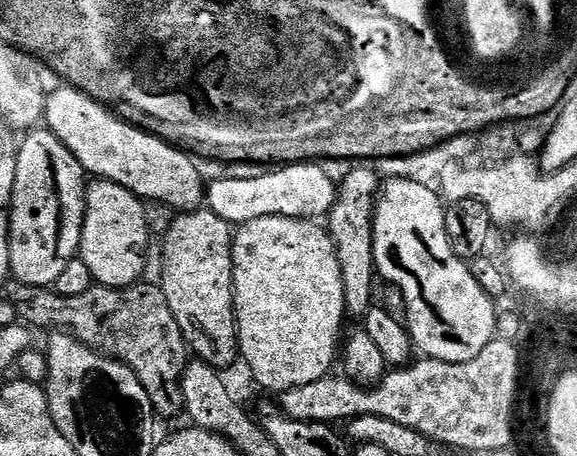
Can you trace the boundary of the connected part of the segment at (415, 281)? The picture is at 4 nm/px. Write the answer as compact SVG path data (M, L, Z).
M388 179L380 187L377 210L373 214L373 247L378 275L389 282L397 278L401 298L405 301L403 321L413 339L414 347L424 357L463 364L475 360L475 356L479 356L479 352L483 352L483 348L487 348L487 344L498 337L499 306L493 303L496 302L494 295L488 294L472 275L470 263L460 258L451 248L451 240L445 227L445 206L437 192L411 180Z

